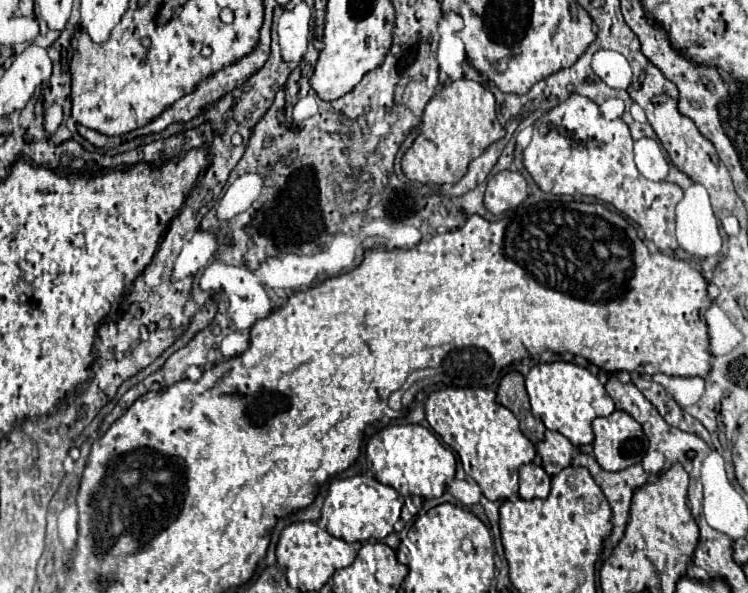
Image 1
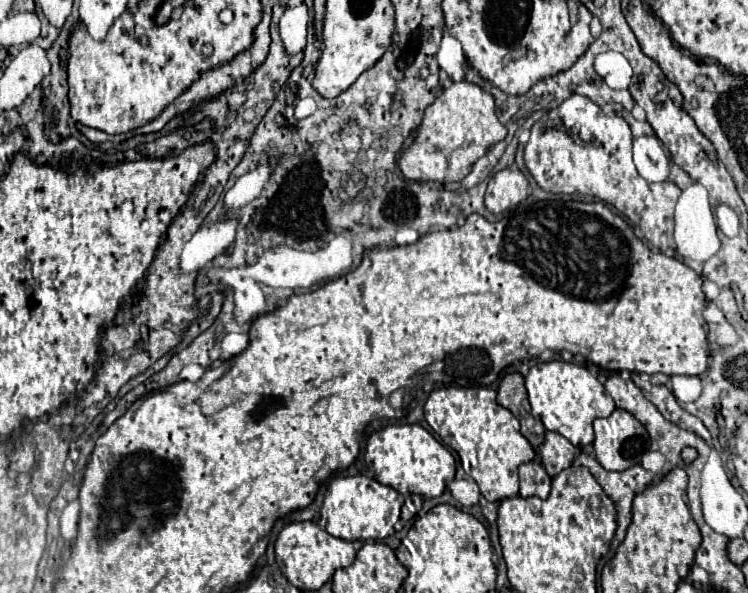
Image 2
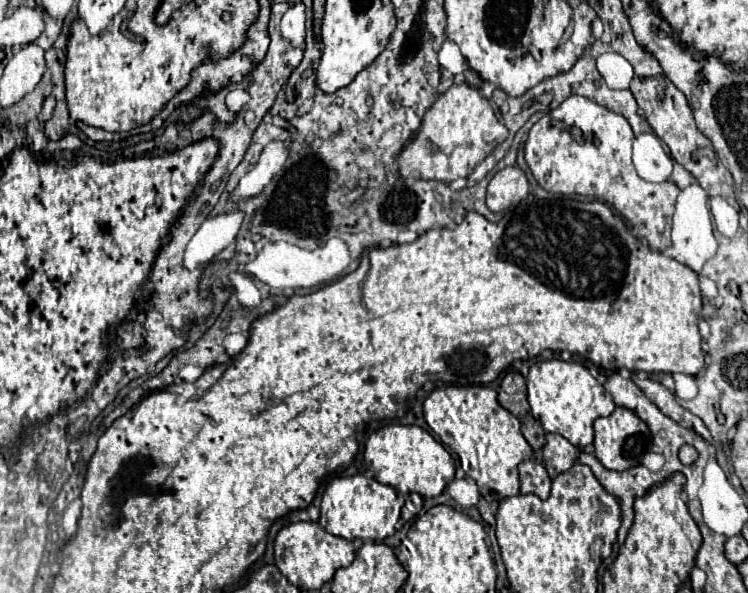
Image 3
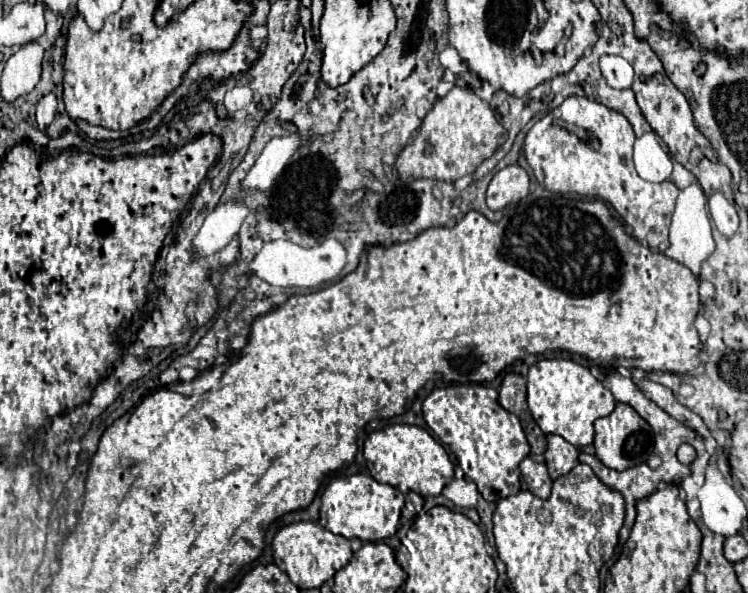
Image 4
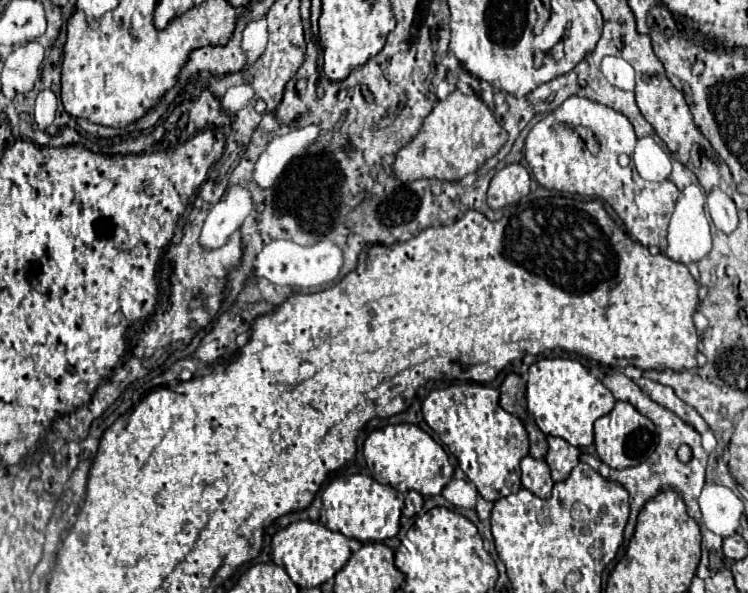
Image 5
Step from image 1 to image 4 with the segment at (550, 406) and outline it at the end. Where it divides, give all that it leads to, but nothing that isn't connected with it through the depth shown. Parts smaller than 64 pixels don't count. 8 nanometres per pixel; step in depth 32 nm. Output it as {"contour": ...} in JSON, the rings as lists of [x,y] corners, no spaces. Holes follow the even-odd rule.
{"contour":[[[538,360],[530,366],[528,408],[544,434],[558,434],[576,448],[588,446],[594,440],[594,420],[608,416],[614,406],[612,392],[574,360]]]}

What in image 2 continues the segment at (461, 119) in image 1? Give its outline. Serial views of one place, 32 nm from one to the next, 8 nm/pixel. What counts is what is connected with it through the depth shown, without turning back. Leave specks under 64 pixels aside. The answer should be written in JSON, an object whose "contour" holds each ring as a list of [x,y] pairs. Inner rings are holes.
{"contour":[[[466,80],[454,82],[450,88],[442,90],[438,98],[426,108],[418,134],[400,156],[398,166],[402,176],[408,180],[434,180],[450,184],[468,176],[472,164],[480,160],[480,156],[484,156],[492,144],[504,140],[506,134],[508,130],[500,124],[494,112],[494,98],[476,84]]]}

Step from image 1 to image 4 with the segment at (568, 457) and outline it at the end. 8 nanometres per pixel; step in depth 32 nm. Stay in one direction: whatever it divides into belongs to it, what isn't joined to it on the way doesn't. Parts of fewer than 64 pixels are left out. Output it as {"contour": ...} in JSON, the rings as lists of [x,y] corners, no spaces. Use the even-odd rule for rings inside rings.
{"contour":[[[548,434],[548,448],[544,452],[544,458],[546,458],[550,478],[558,480],[566,476],[578,464],[578,454],[580,450],[570,442],[566,442],[562,436]]]}

